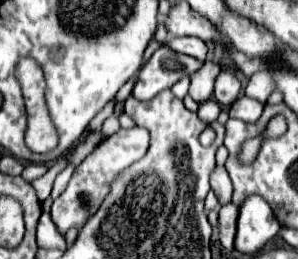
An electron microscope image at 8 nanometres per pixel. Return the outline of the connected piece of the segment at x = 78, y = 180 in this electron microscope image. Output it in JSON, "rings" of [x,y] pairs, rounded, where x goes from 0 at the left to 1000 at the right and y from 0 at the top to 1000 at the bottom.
{"rings":[[[450,486],[436,502],[409,494],[383,525],[349,533],[315,571],[315,587],[295,595],[275,633],[262,633],[255,664],[242,672],[242,687],[228,703],[228,726],[181,772],[174,849],[195,873],[195,888],[221,896],[242,873],[275,880],[289,865],[289,849],[302,842],[302,826],[315,826],[329,811],[329,795],[369,741],[369,703],[383,695],[383,680],[393,680],[416,649],[430,649],[443,625],[470,618],[497,579],[497,548],[503,548],[503,517],[490,494],[470,494],[470,486]]]}

